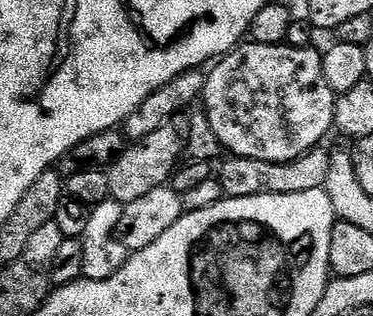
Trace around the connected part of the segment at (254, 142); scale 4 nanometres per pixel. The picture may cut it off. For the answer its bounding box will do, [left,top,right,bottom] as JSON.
[203,40,338,162]

